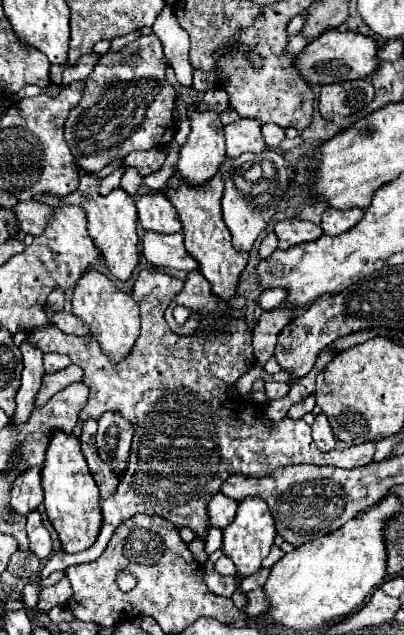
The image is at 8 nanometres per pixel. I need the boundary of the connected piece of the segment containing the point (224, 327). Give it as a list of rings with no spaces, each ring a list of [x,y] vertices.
[[[143,269],[133,285],[131,297],[141,307],[141,335],[133,347],[133,351],[123,359],[121,363],[113,363],[95,343],[93,337],[75,337],[59,331],[55,325],[43,325],[43,329],[35,329],[35,333],[29,333],[31,341],[43,351],[43,353],[67,353],[69,359],[83,369],[83,383],[89,387],[89,401],[81,409],[79,419],[99,419],[103,411],[115,411],[133,425],[133,441],[131,441],[131,457],[129,457],[129,469],[123,475],[119,489],[115,495],[103,501],[103,527],[93,547],[67,555],[63,551],[51,555],[43,567],[43,573],[39,579],[47,577],[53,567],[63,567],[63,571],[71,565],[89,563],[95,561],[107,547],[113,531],[123,521],[131,519],[135,513],[147,513],[147,515],[159,515],[169,519],[175,527],[189,527],[199,537],[207,535],[209,523],[207,523],[207,503],[217,491],[221,489],[221,483],[235,471],[243,473],[247,477],[263,477],[269,475],[277,467],[287,465],[333,465],[341,469],[355,469],[367,463],[373,463],[375,445],[359,445],[359,447],[347,447],[343,451],[333,449],[331,453],[323,453],[315,447],[311,439],[311,427],[299,419],[293,421],[285,417],[283,421],[271,421],[271,427],[263,423],[265,407],[255,405],[249,399],[235,399],[227,395],[227,389],[245,375],[253,365],[253,347],[251,347],[251,331],[247,327],[245,319],[221,319],[217,327],[209,327],[209,331],[199,331],[191,337],[179,337],[175,331],[169,329],[165,323],[165,309],[173,301],[173,297],[181,291],[183,281],[165,275],[157,269]]]

